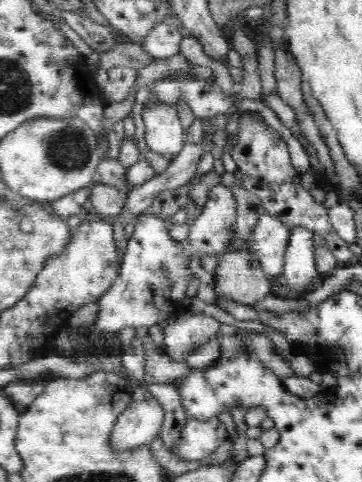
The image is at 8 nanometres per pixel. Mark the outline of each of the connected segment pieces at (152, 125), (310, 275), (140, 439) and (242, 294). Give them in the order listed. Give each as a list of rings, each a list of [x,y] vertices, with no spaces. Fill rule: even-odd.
[[[159,100],[146,102],[142,110],[145,124],[146,146],[162,156],[176,156],[185,145],[184,127],[174,106],[166,106]]]
[[[304,226],[289,228],[288,248],[282,272],[283,293],[297,297],[312,288],[318,278],[313,232]]]
[[[159,400],[132,402],[117,418],[116,442],[120,446],[140,447],[160,436],[166,409]]]
[[[229,250],[218,257],[214,271],[215,294],[220,299],[228,299],[241,305],[254,305],[269,295],[269,282],[260,268],[260,261],[250,252]]]

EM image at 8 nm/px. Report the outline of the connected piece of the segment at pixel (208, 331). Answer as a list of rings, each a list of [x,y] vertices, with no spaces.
[[[198,312],[178,316],[163,330],[165,356],[174,362],[184,361],[202,342],[218,337],[220,325],[216,318]]]

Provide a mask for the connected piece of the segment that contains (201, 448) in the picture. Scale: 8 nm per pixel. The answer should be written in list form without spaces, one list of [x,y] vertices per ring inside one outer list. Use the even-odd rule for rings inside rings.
[[[210,417],[210,420],[187,419],[186,426],[182,428],[180,444],[171,450],[184,462],[203,460],[229,438],[228,428],[218,417]]]

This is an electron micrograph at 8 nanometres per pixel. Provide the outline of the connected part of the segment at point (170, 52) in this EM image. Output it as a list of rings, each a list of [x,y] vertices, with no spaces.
[[[158,24],[144,37],[141,47],[154,58],[166,59],[179,53],[182,38],[182,33],[176,27]]]

